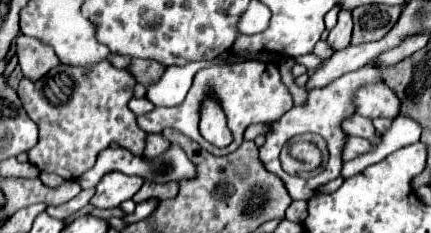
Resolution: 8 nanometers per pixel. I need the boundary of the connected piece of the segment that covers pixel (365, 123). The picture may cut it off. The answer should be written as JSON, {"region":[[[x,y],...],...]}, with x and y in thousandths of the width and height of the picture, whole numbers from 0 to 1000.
{"region":[[[817,489],[789,532],[789,549],[803,584],[835,584],[835,592],[849,592],[858,609],[872,609],[872,558],[863,541],[863,515],[845,506],[845,498]]]}

